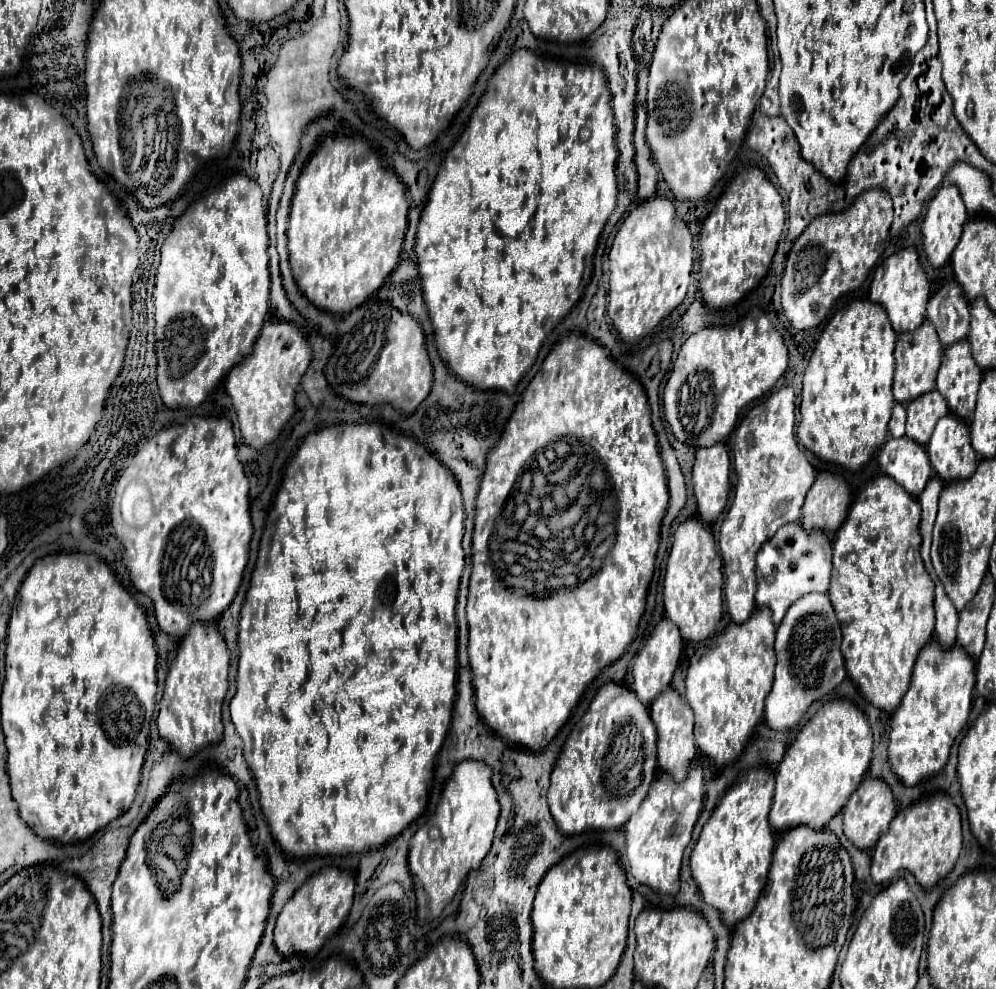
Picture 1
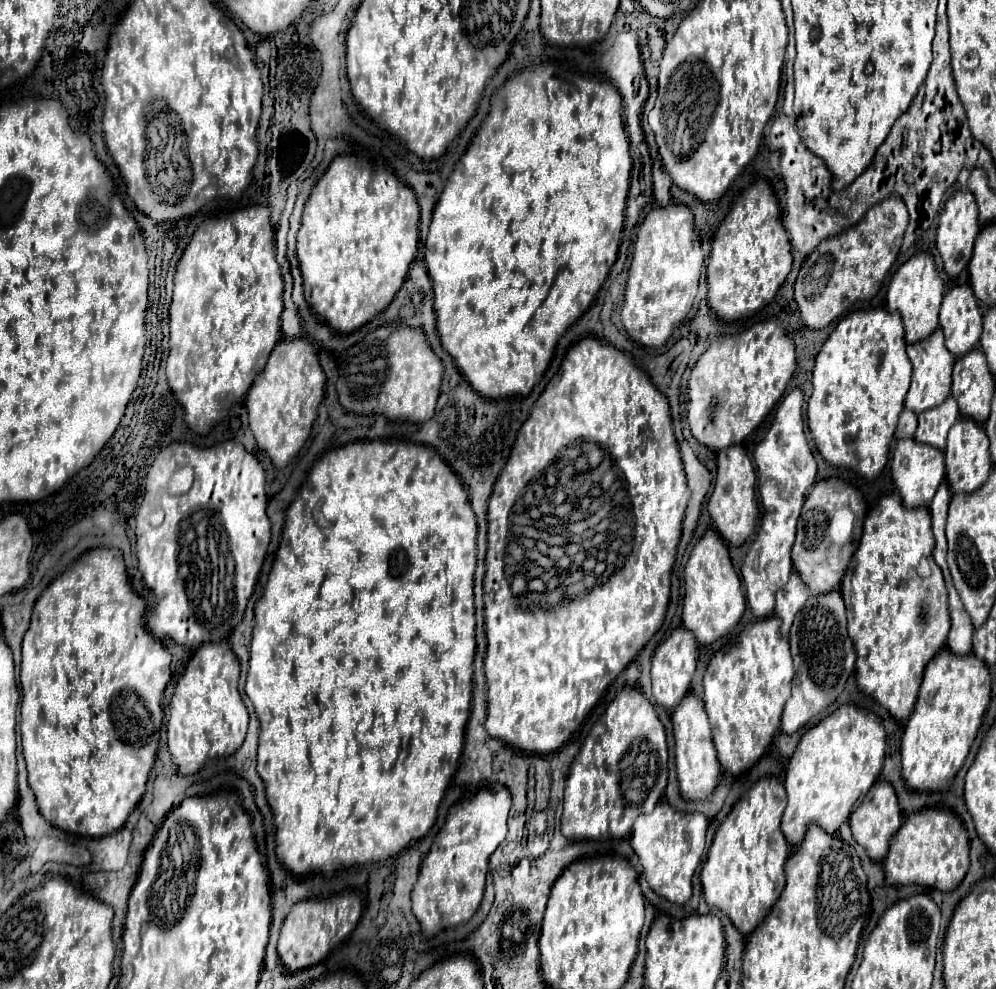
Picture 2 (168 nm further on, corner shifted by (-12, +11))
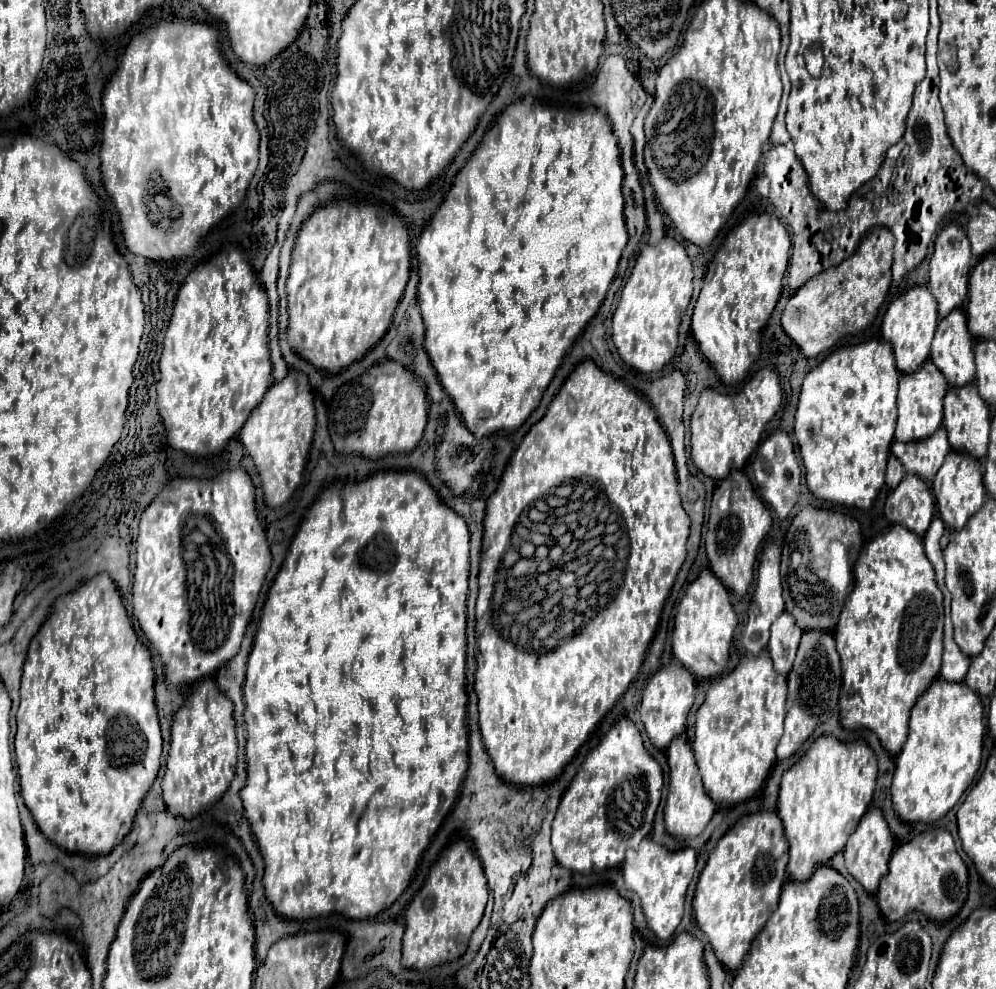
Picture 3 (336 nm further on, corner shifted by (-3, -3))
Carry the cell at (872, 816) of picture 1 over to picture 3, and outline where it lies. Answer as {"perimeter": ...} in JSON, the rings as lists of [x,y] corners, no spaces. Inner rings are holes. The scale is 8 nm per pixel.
{"perimeter":[[[868,808],[862,820],[858,822],[854,834],[848,838],[846,848],[844,848],[844,858],[846,858],[846,868],[848,872],[864,886],[868,894],[874,894],[878,888],[880,878],[888,872],[888,860],[894,850],[894,836],[888,830],[888,824],[884,820],[884,814],[880,808]]]}

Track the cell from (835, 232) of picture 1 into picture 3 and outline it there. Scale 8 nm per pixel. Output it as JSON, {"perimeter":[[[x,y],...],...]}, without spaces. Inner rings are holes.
{"perimeter":[[[874,228],[860,240],[858,250],[842,264],[812,276],[798,292],[794,292],[782,312],[784,332],[800,346],[806,358],[826,352],[844,334],[862,332],[868,324],[872,324],[886,298],[892,282],[890,266],[896,242],[894,234],[890,228]]]}

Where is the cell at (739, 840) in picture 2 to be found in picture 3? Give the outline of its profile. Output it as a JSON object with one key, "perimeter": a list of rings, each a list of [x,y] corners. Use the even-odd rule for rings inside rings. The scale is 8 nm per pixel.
{"perimeter":[[[762,810],[740,818],[716,844],[694,892],[694,918],[700,930],[710,938],[720,962],[730,970],[742,966],[750,942],[766,926],[778,906],[778,894],[786,882],[788,842],[782,820],[776,812]]]}

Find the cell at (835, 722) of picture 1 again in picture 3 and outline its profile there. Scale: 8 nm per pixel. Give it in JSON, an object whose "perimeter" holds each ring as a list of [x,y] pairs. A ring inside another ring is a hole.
{"perimeter":[[[830,734],[818,736],[806,754],[784,772],[776,810],[790,844],[788,874],[794,880],[810,878],[816,864],[828,862],[844,848],[846,838],[870,806],[876,776],[876,754],[866,740],[840,742]]]}

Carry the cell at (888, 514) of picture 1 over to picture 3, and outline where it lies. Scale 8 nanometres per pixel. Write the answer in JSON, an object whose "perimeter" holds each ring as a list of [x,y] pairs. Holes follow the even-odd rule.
{"perimeter":[[[900,524],[864,544],[854,564],[854,590],[840,612],[834,638],[842,660],[840,722],[844,728],[870,728],[878,734],[890,754],[898,754],[906,742],[908,718],[918,696],[938,678],[942,656],[942,592],[936,586],[934,570],[922,554],[922,538]]]}

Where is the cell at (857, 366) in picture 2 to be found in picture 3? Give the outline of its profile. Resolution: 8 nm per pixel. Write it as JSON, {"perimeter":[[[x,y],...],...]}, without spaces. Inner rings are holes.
{"perimeter":[[[866,340],[858,344],[846,344],[816,368],[808,372],[802,384],[800,402],[796,410],[794,434],[798,440],[800,456],[806,468],[806,482],[816,498],[846,504],[856,508],[870,508],[884,484],[886,460],[894,440],[896,426],[896,394],[900,372],[894,362],[894,350],[886,340]]]}

